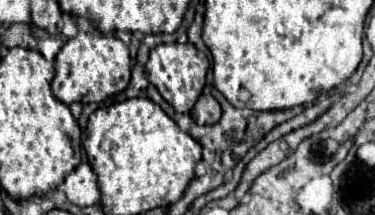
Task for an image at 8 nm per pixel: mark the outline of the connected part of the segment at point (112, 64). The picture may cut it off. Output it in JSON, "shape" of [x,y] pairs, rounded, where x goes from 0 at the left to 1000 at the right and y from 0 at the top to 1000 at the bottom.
{"shape":[[[213,144],[197,181],[181,181],[176,209],[149,256],[149,349],[139,377],[139,433],[155,470],[176,488],[197,470],[272,479],[341,405],[347,321],[352,293],[341,256],[341,209],[325,200],[309,163]]]}

